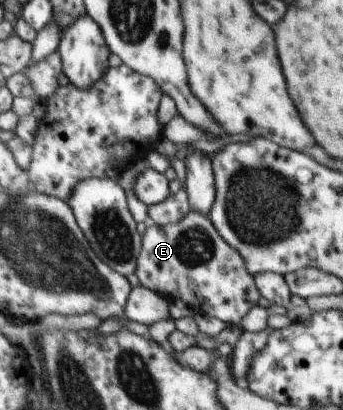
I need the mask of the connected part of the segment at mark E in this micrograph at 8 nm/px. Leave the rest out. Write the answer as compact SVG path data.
M190 210L185 218L182 218L178 223L168 224L165 226L159 226L152 223L148 223L146 228L146 233L142 237L142 250L138 256L137 265L136 265L136 275L140 280L140 284L150 288L155 292L159 292L169 303L175 302L175 299L183 301L189 308L196 310L197 313L208 314L209 316L215 316L219 320L223 320L227 326L237 326L242 321L242 318L259 302L262 294L257 288L254 276L247 270L247 267L244 263L244 258L234 249L229 246L228 242L225 242L221 235L217 232L215 225L212 223L212 220L209 218L209 215Z

